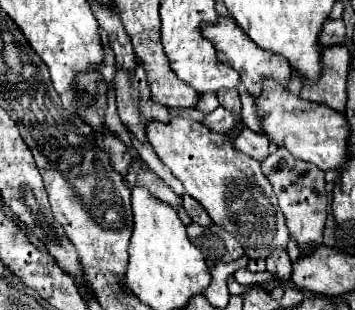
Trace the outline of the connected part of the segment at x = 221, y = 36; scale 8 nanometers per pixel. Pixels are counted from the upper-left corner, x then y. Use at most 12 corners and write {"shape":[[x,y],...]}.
{"shape":[[234,19],[204,27],[222,63],[256,99],[264,79],[286,87],[288,61],[258,47]]}

